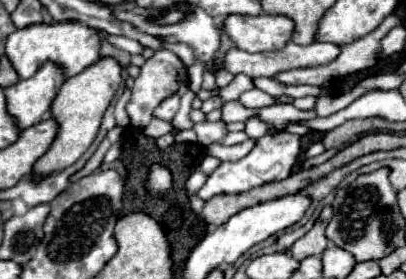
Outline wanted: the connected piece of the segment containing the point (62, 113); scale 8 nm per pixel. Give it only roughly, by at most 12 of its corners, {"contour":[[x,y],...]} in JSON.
{"contour":[[99,58],[65,80],[51,106],[59,132],[35,172],[71,166],[93,144],[121,84]]}

